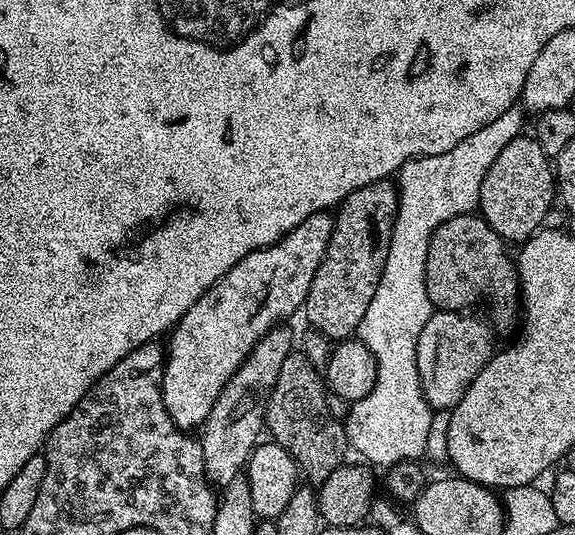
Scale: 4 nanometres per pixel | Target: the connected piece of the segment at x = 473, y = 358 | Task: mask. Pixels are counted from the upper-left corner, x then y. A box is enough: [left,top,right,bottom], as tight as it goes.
[417,311,493,410]

